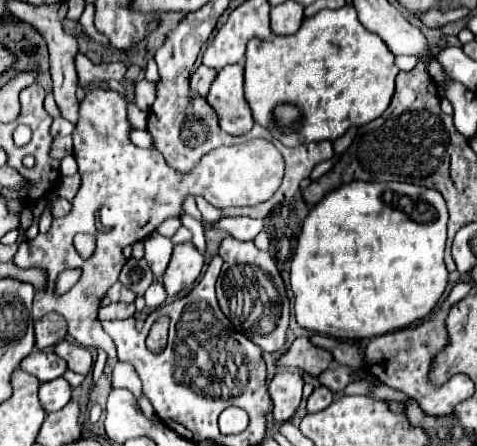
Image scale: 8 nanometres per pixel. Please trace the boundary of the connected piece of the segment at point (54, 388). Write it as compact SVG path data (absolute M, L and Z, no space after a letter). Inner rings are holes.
M56 378L40 386L40 404L46 410L46 414L64 408L64 404L70 398L72 398L72 388L64 378Z

